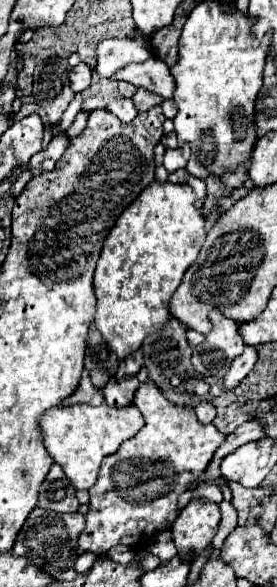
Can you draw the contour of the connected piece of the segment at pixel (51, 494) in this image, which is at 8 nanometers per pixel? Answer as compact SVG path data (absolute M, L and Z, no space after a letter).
M53 464L45 482L39 490L39 504L41 508L49 508L55 512L77 512L79 500L75 496L75 488L67 482L59 464Z

